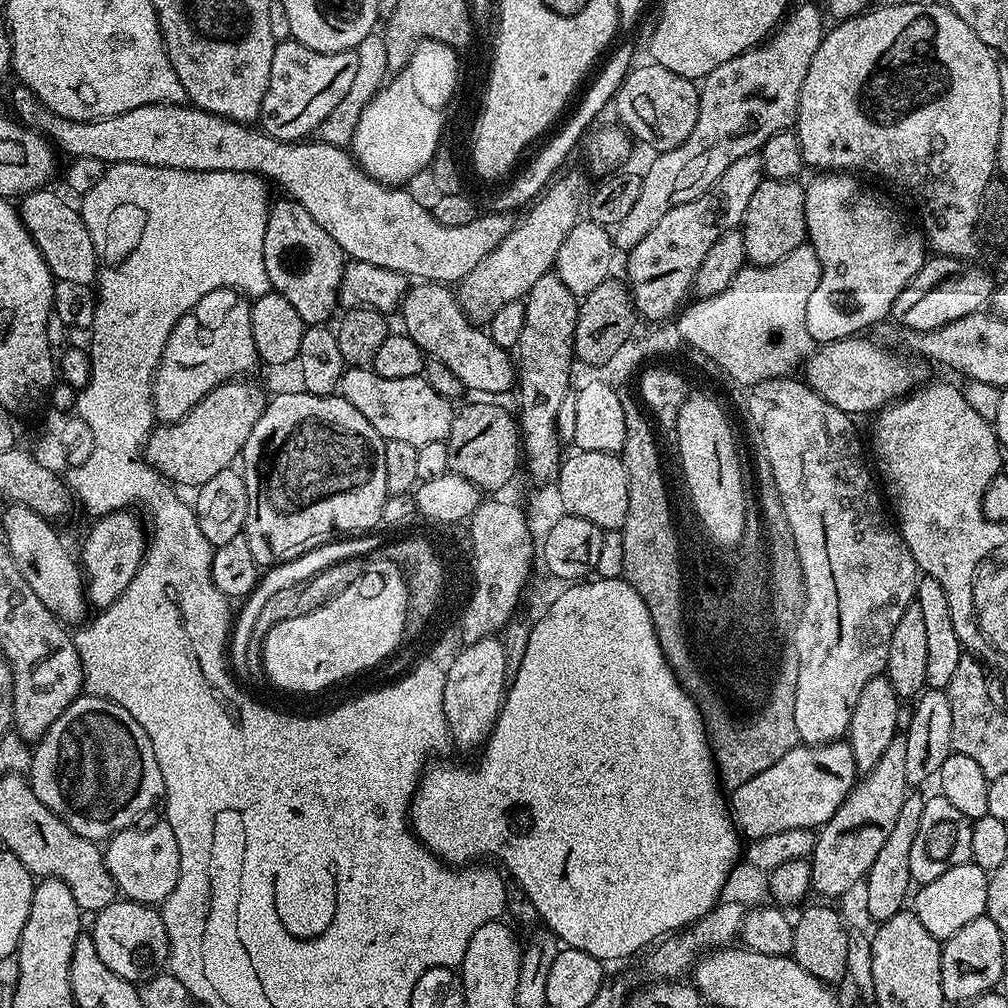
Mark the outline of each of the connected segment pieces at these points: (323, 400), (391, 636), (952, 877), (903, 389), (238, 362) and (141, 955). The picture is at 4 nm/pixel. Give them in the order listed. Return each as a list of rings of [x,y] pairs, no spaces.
[[[306,391],[298,394],[273,395],[264,405],[264,412],[254,422],[254,430],[250,430],[250,438],[246,438],[246,446],[242,453],[242,475],[246,482],[246,498],[248,509],[246,510],[246,522],[242,535],[250,546],[250,554],[254,554],[254,562],[261,569],[267,570],[276,565],[284,564],[288,560],[296,559],[304,552],[318,547],[333,539],[337,534],[364,534],[375,529],[375,524],[382,521],[382,506],[388,501],[386,490],[386,450],[384,449],[384,437],[346,402],[339,394],[329,396],[315,396]]]
[[[387,558],[376,560],[372,565],[368,564],[363,569],[361,576],[352,586],[347,587],[341,595],[332,602],[327,602],[320,609],[314,610],[312,613],[302,614],[298,618],[290,618],[288,621],[278,622],[277,625],[270,630],[268,636],[264,640],[263,645],[263,663],[264,672],[267,679],[277,684],[280,688],[285,688],[288,692],[316,692],[319,688],[328,688],[331,684],[336,684],[339,680],[344,680],[347,676],[352,676],[355,672],[364,672],[367,668],[372,668],[375,664],[380,664],[396,647],[400,644],[400,639],[406,636],[406,625],[408,623],[408,581],[404,579],[404,569],[399,564]]]
[[[969,862],[954,866],[954,870],[946,870],[946,874],[934,878],[934,882],[919,885],[914,892],[914,911],[918,922],[922,922],[922,926],[926,926],[936,940],[949,940],[962,930],[962,926],[966,926],[966,922],[974,922],[974,918],[987,913],[988,877],[989,873],[980,871],[980,867]]]
[[[859,334],[845,340],[821,343],[802,368],[803,379],[815,392],[826,398],[830,406],[838,406],[838,410],[849,414],[875,413],[909,395],[925,379],[924,372],[915,364],[915,359],[907,355],[899,356],[872,340],[863,340],[864,338]]]
[[[247,303],[236,304],[228,312],[224,324],[216,328],[209,336],[200,340],[200,324],[195,315],[183,316],[176,323],[160,364],[156,367],[156,378],[152,381],[152,407],[157,421],[171,422],[182,419],[194,405],[210,390],[227,380],[237,379],[241,374],[248,374],[258,364],[254,338],[250,330],[251,307]]]
[[[117,898],[110,906],[91,917],[90,935],[98,950],[98,958],[122,978],[143,982],[165,971],[168,963],[166,926],[153,905],[139,904],[127,898]]]

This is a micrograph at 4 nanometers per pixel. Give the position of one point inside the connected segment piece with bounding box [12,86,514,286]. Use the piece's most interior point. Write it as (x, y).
(373, 222)

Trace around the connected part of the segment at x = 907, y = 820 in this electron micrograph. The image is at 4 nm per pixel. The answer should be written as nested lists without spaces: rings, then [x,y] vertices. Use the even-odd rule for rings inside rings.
[[[909,794],[905,798],[902,810],[898,813],[898,822],[894,822],[894,830],[890,830],[890,838],[886,838],[882,850],[878,850],[878,858],[874,858],[874,866],[870,866],[863,888],[865,887],[864,900],[868,903],[868,912],[873,916],[873,921],[889,920],[905,907],[904,899],[907,896],[909,899],[910,889],[914,884],[910,874],[910,849],[914,846],[914,838],[918,834],[924,802],[923,795]]]

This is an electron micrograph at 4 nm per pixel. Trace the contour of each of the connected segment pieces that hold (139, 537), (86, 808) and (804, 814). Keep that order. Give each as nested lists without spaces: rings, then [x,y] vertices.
[[[132,510],[111,512],[108,516],[101,516],[95,521],[96,524],[88,532],[84,540],[84,549],[78,552],[78,560],[82,565],[82,571],[86,577],[86,599],[93,609],[103,610],[111,606],[113,602],[126,590],[126,586],[134,578],[134,574],[140,569],[144,561],[146,547],[146,528],[140,525],[141,517]]]
[[[87,694],[78,697],[35,745],[30,783],[42,806],[62,818],[62,822],[82,834],[82,838],[97,842],[107,841],[123,828],[133,827],[139,821],[136,819],[164,794],[162,770],[158,770],[158,758],[154,758],[154,746],[150,746],[146,730],[138,726],[130,710],[112,700]]]
[[[843,739],[828,744],[796,745],[770,770],[754,774],[730,792],[730,811],[736,827],[749,841],[778,834],[778,830],[819,829],[836,813],[856,786],[858,773],[852,748]]]

